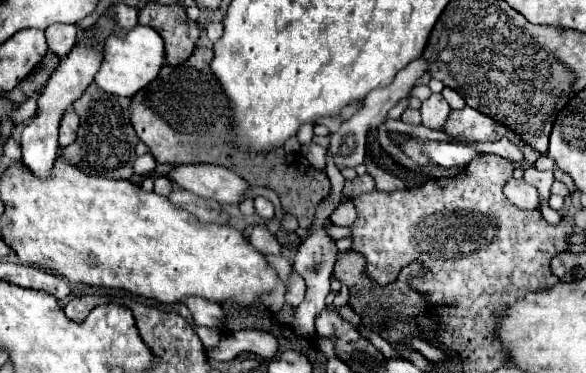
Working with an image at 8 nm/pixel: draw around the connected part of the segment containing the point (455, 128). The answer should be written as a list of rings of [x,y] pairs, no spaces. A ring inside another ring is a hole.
[[[470,107],[452,111],[448,115],[444,133],[458,141],[498,141],[498,139],[506,137],[524,153],[524,161],[514,163],[518,169],[524,169],[524,165],[534,165],[534,161],[538,159],[538,153],[534,149],[526,147],[524,141],[514,131],[506,129],[504,125],[496,123],[494,119],[478,113],[476,109],[470,109]]]

